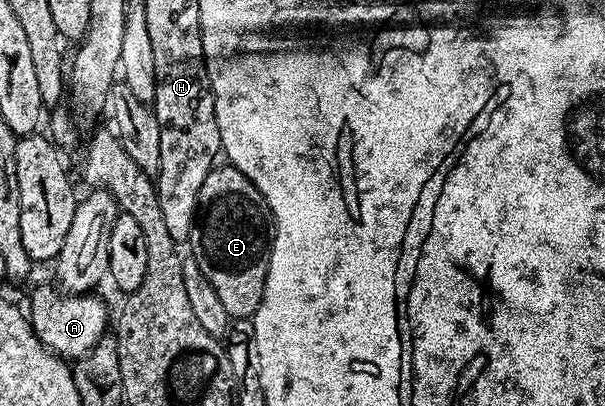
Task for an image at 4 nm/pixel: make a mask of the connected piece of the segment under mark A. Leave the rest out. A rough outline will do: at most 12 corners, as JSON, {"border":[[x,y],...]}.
{"border":[[38,286],[28,312],[36,335],[66,360],[106,334],[94,294]]}

